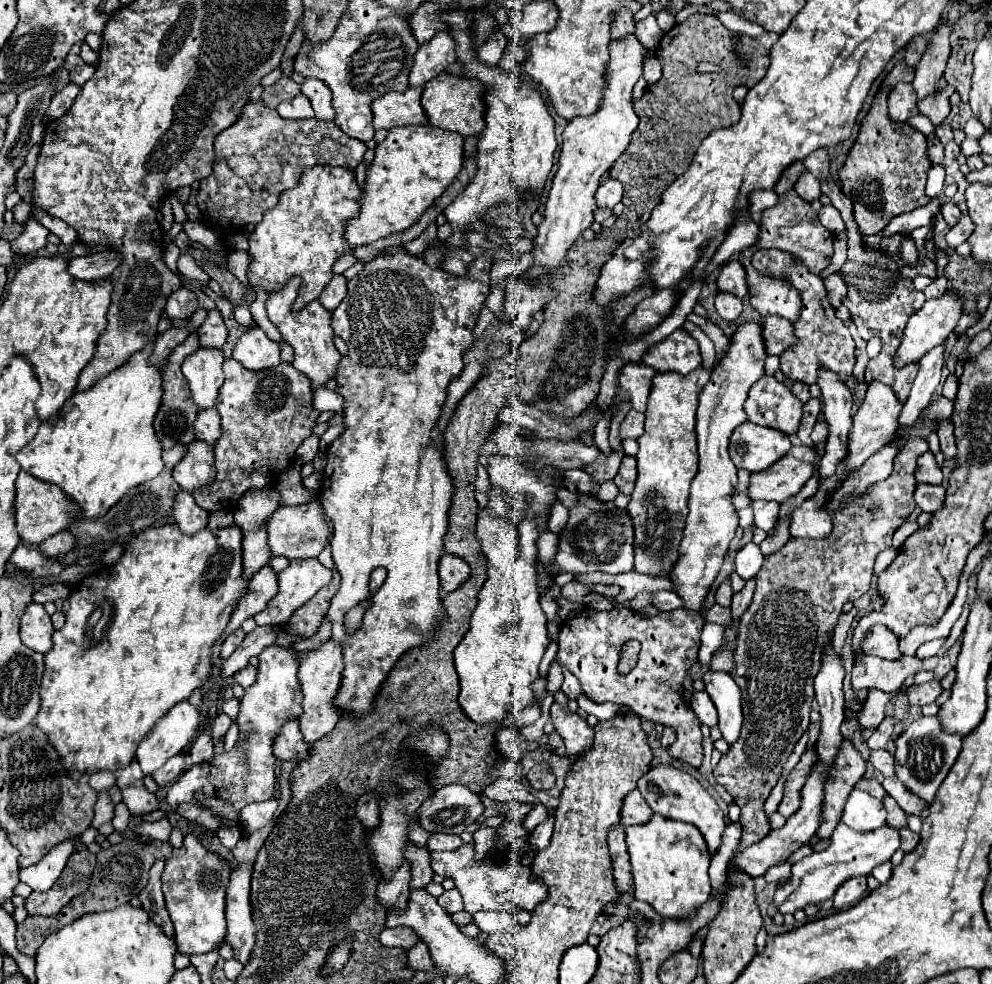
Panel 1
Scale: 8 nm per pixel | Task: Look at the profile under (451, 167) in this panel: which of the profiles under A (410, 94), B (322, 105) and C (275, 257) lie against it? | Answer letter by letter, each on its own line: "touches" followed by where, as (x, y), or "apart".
A: touches (408, 124)
B: apart
C: touches (351, 219)

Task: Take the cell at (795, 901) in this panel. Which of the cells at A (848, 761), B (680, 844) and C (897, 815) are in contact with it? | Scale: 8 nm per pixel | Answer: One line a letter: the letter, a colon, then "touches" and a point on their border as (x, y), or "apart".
A: touches (834, 830)
B: apart
C: touches (892, 826)

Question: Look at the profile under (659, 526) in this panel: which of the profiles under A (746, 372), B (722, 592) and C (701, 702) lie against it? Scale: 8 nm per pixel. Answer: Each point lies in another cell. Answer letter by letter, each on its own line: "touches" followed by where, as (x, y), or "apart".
A: touches (694, 476)
B: apart
C: apart

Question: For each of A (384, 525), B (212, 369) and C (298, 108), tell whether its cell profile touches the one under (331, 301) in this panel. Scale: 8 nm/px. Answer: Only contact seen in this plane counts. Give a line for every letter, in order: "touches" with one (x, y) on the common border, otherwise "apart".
A: touches (344, 297)
B: apart
C: apart

